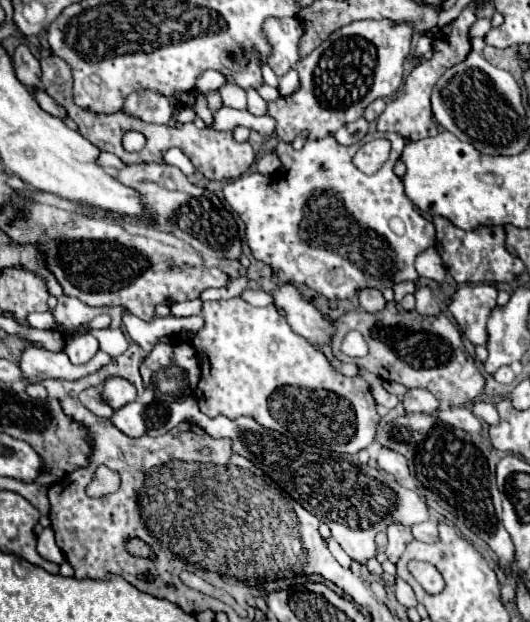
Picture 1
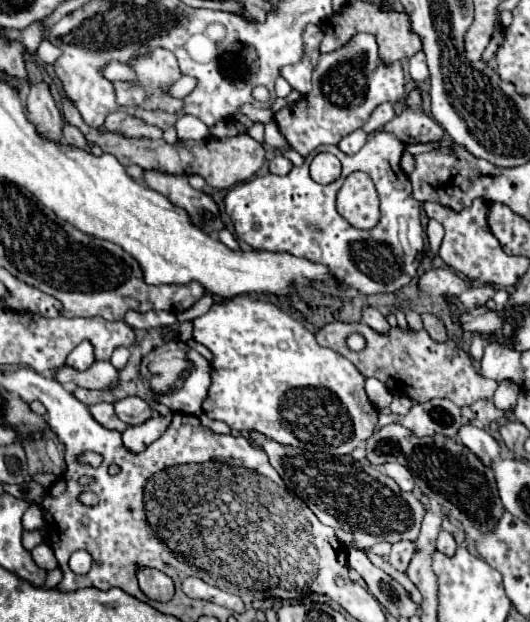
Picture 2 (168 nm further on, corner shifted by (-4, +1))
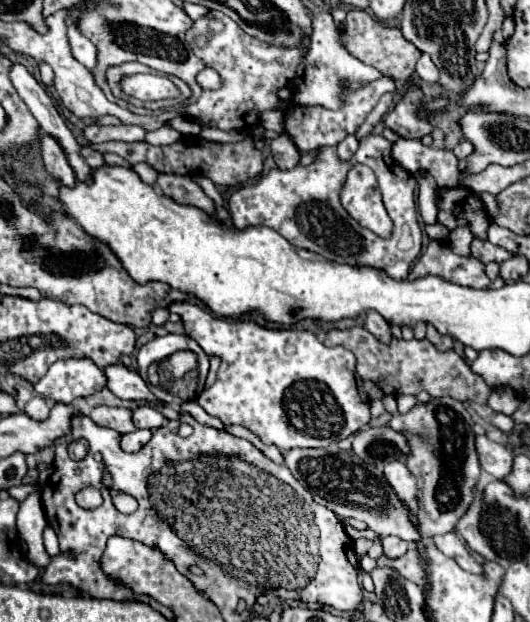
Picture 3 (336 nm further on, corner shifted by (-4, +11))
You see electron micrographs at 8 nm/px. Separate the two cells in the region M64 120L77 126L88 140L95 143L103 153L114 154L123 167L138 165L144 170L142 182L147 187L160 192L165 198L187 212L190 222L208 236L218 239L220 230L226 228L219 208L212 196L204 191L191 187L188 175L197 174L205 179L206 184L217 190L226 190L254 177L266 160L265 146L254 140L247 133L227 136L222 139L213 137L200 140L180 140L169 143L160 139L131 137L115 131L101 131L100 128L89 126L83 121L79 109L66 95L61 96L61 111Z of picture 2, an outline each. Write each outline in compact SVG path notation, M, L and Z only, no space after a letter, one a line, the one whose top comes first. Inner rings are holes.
M66 95L61 96L61 111L64 120L72 126L77 126L88 140L95 143L103 153L114 154L123 167L138 165L144 171L160 170L177 175L197 174L205 179L206 184L217 190L226 190L254 177L266 160L265 146L254 140L247 133L227 136L222 139L213 137L200 140L180 140L169 143L160 139L146 137L131 137L115 131L101 131L100 128L89 126L83 121L79 109Z
M146 170L142 182L163 194L173 205L183 208L190 222L208 236L218 239L220 230L226 228L215 200L204 191L191 187L188 175Z

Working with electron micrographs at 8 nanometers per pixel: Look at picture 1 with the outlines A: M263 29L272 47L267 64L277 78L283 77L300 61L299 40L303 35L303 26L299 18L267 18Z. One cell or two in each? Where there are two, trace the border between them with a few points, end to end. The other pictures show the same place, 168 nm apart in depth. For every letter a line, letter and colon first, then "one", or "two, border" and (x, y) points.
A: one

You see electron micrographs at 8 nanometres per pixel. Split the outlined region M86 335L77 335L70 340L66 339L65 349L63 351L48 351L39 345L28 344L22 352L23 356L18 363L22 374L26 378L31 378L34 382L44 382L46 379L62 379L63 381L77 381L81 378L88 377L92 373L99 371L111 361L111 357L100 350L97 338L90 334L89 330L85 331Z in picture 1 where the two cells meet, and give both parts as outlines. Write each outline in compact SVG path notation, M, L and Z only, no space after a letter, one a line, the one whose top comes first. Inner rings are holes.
M89 330L85 333L86 335L77 335L71 340L70 337L66 339L64 353L69 357L71 363L77 366L88 363L100 350L97 338L90 334Z
M28 344L22 352L18 363L22 374L34 382L44 382L46 379L62 379L63 381L77 381L99 371L111 361L111 357L102 350L88 363L75 365L63 351L48 351L39 345Z

